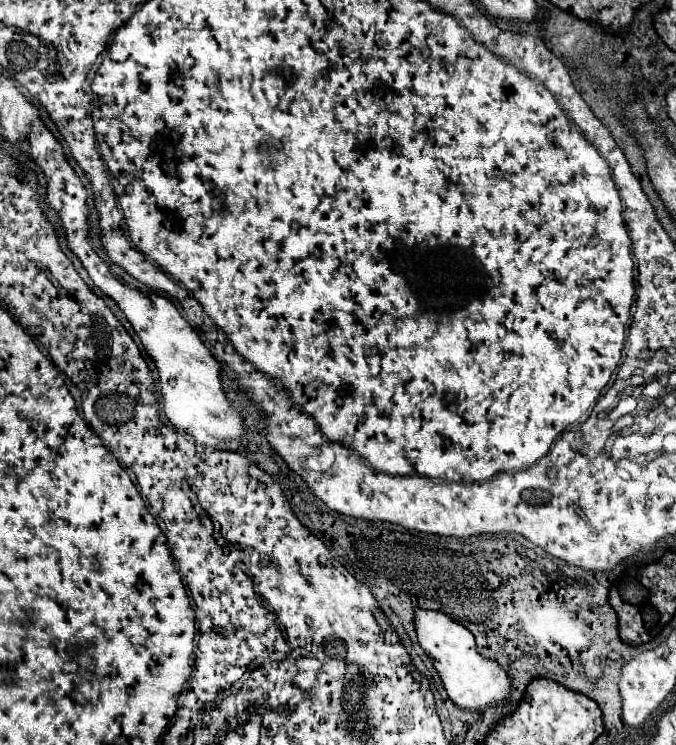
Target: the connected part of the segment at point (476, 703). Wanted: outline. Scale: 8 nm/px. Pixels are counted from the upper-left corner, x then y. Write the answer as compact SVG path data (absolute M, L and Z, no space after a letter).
M416 610L414 624L420 646L434 660L434 668L438 670L450 700L458 708L468 712L484 712L486 708L498 706L510 698L512 690L510 674L496 660L484 658L476 650L474 636L468 628L464 628L462 624L454 622L452 618L440 612L430 612L430 610Z

